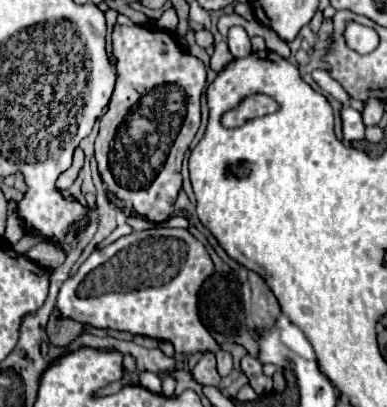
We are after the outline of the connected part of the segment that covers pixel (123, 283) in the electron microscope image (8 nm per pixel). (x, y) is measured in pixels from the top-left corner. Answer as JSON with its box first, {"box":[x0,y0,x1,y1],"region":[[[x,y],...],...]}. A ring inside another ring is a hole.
{"box":[57,228,221,354],"region":[[[149,228],[143,232],[131,232],[129,236],[95,250],[81,264],[77,274],[65,280],[57,296],[57,308],[61,316],[69,316],[77,322],[87,322],[97,328],[125,330],[155,340],[167,340],[175,346],[177,354],[217,352],[221,346],[199,318],[199,290],[213,272],[215,264],[205,246],[185,228]]]}

